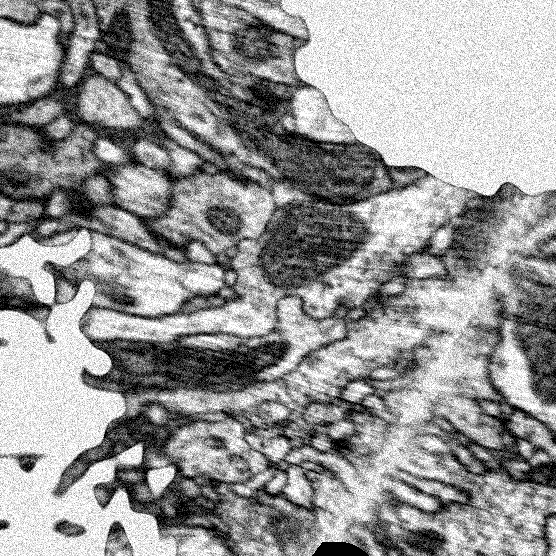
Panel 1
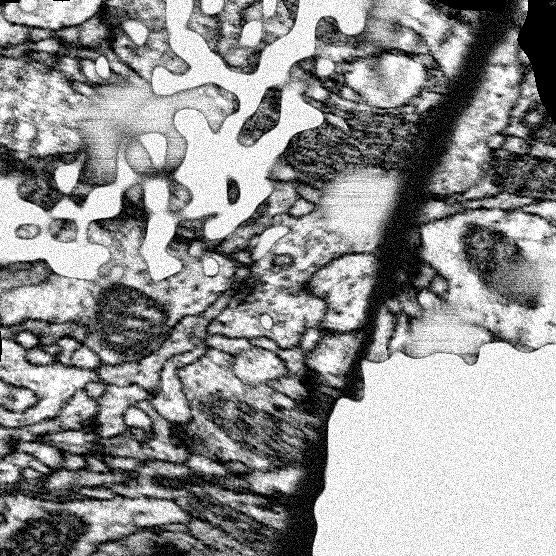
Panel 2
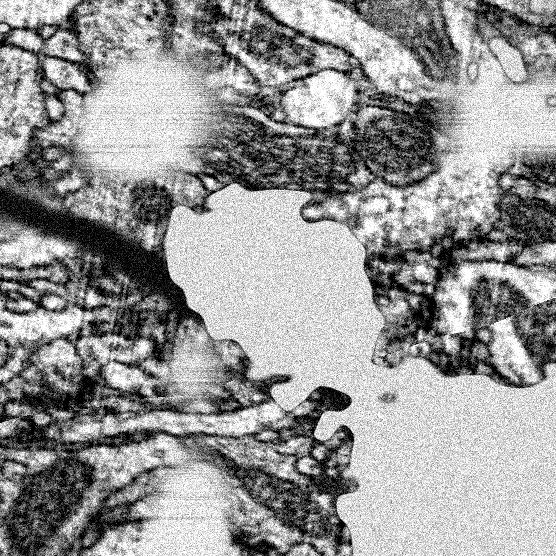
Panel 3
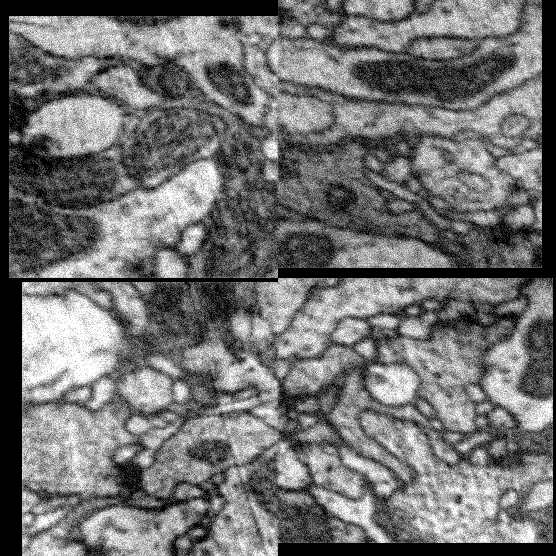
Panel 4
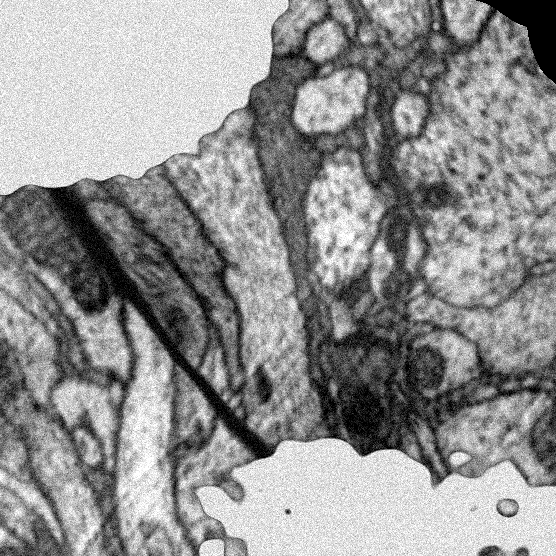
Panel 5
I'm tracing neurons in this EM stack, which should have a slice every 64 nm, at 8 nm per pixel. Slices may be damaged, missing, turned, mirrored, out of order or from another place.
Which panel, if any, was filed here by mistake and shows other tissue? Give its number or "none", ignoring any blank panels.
5

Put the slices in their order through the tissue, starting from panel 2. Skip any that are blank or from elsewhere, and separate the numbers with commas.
2, 3, 1, 4

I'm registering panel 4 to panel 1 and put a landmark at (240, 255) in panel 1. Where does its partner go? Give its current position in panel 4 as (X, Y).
(227, 481)

